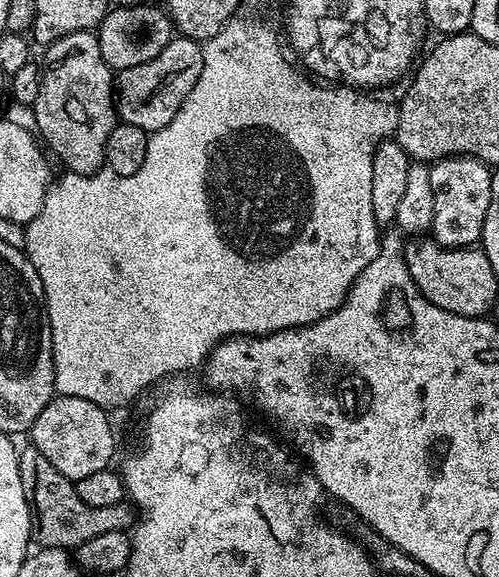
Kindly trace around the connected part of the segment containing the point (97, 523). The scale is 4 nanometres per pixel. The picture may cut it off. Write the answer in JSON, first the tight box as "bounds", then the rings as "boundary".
{"bounds":[18,445,135,549],"boundary":[[[33,445],[23,446],[18,453],[18,468],[22,474],[24,493],[30,501],[30,522],[32,524],[32,539],[39,548],[61,547],[63,549],[76,549],[100,533],[109,531],[126,531],[133,528],[135,519],[122,512],[119,503],[116,505],[103,505],[95,509],[92,505],[84,505],[76,493],[72,480],[64,477],[40,449]]]}

